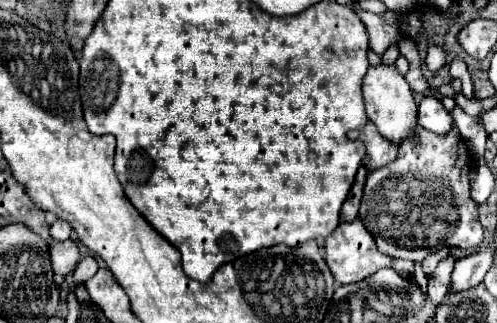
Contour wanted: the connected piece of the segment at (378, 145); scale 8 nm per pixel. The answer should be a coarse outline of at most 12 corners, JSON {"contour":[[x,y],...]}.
{"contour":[[368,122],[348,136],[366,144],[370,170],[386,166],[398,146]]}

